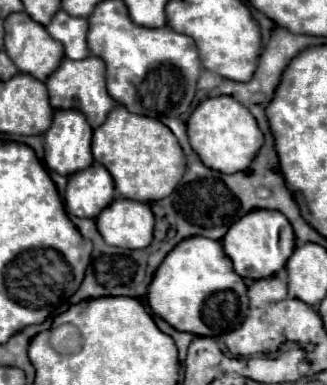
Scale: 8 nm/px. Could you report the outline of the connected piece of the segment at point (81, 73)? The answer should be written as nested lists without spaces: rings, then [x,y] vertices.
[[[86,57],[82,61],[64,59],[60,69],[56,73],[52,73],[50,79],[46,81],[48,95],[50,95],[50,105],[54,109],[78,109],[86,115],[92,129],[100,127],[100,123],[104,123],[108,111],[114,107],[114,99],[106,91],[104,73],[106,73],[104,61],[98,59],[98,57]]]

